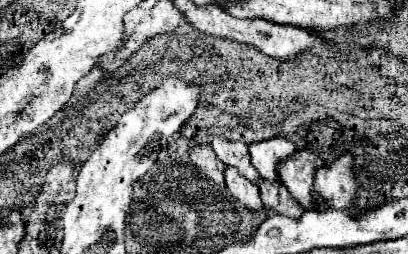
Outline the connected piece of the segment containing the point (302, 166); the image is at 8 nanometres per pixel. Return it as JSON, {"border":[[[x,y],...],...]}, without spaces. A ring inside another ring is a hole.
{"border":[[[298,150],[296,158],[280,164],[280,182],[304,210],[318,210],[318,200],[314,198],[314,174],[320,166],[324,166],[322,158],[304,150]]]}

